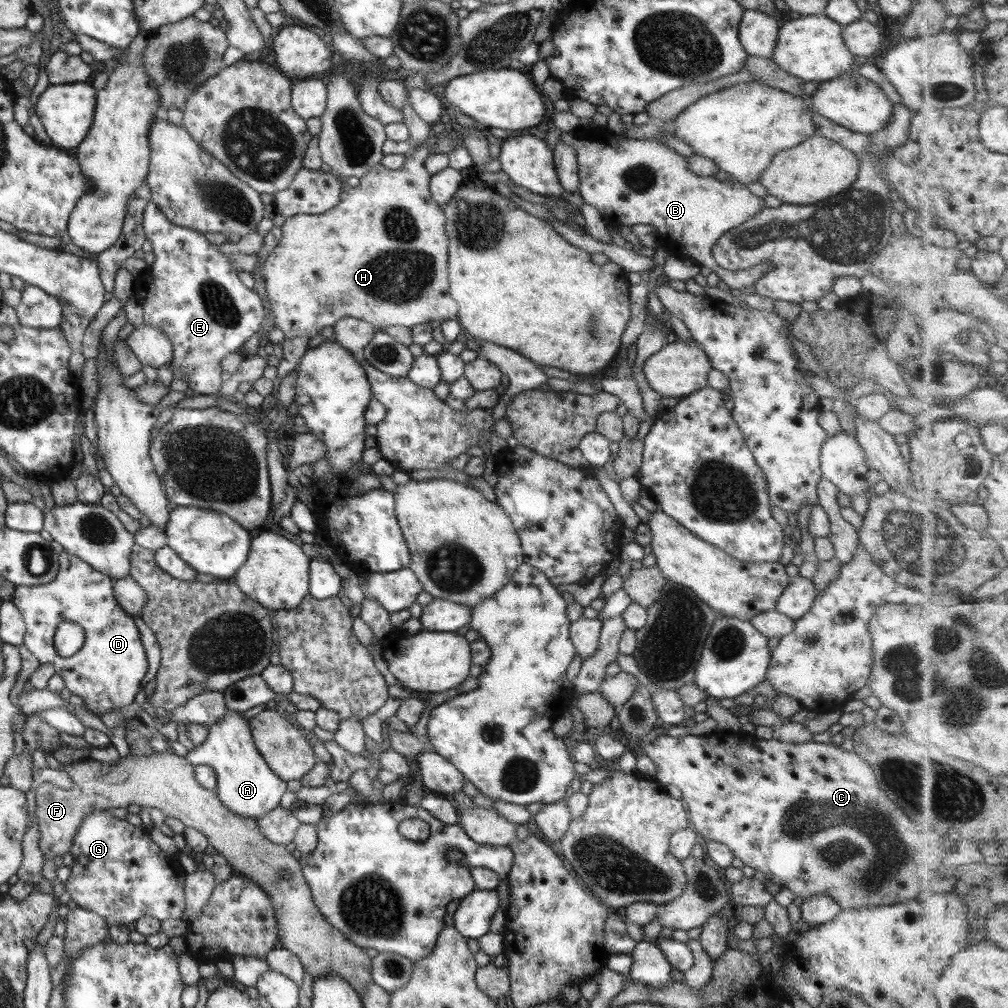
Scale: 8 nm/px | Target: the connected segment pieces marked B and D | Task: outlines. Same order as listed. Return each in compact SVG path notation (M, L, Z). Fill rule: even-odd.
M562 132L559 142L575 150L578 165L578 193L583 202L600 212L605 225L614 228L620 225L630 228L633 224L653 226L657 231L657 246L667 255L678 259L691 259L699 267L709 268L730 289L751 286L758 278L763 277L765 271L769 271L763 262L745 270L728 271L721 268L711 256L712 247L723 234L747 221L765 207L763 199L753 195L745 185L737 184L733 180L719 182L712 176L696 176L687 168L686 158L674 153L671 148L664 146L659 140L633 140L621 137L615 138L617 146L611 146L609 142L604 142L597 137L582 140L571 132Z
M62 552L58 555L58 570L52 582L15 587L11 601L26 627L25 648L39 661L39 665L51 664L54 673L62 678L64 687L70 694L82 698L86 709L95 716L134 702L147 670L139 632L133 617L116 604L112 582L77 556ZM65 620L81 626L84 635L81 649L68 658L59 657L52 644L53 633Z

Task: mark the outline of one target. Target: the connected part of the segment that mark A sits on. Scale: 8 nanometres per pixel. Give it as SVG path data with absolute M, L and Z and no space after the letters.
M227 709L216 724L205 728L207 730L205 741L186 751L183 757L194 767L197 764L207 764L213 768L216 776L214 792L219 801L229 811L251 819L257 819L279 807L279 798L286 791L285 781L273 774L257 752L248 720L245 720L241 713Z

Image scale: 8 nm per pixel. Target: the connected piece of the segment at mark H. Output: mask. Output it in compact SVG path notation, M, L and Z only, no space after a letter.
M408 98L406 99L406 104L403 106L403 109L401 109L403 121L402 124L407 128L408 131L408 142L410 143L410 148L408 148L407 153L404 155L404 164L398 169L398 170L389 170L384 169L384 167L381 164L375 164L374 166L371 166L369 170L361 176L361 179L359 179L359 184L355 187L349 187L345 184L343 184L341 188L341 194L339 196L339 202L331 208L331 210L327 210L327 212L323 212L323 214L295 214L293 216L285 218L283 224L281 224L281 238L279 238L279 243L277 244L276 248L273 248L271 250L271 254L267 255L267 259L265 259L265 263L263 263L262 268L262 277L264 280L265 290L266 290L266 297L269 301L269 307L272 311L273 315L273 324L281 332L283 333L284 338L290 338L292 339L295 336L307 336L308 338L311 338L313 335L317 335L318 332L325 326L332 327L340 318L343 317L351 317L356 318L357 320L365 321L376 329L381 329L385 326L404 326L405 328L410 329L412 326L417 326L417 324L421 323L427 323L429 320L437 320L437 322L445 321L447 319L456 319L457 318L457 304L455 304L455 301L451 296L449 296L448 293L448 276L447 276L447 254L448 254L448 239L445 235L445 219L443 216L443 211L441 210L441 206L438 205L431 197L430 192L428 189L428 183L430 180L430 175L425 169L424 163L425 160L428 158L428 154L432 151L430 151L430 146L426 144L426 141L429 137L429 130L430 126L427 125L425 122L422 122L417 116L416 113L411 109L411 106L408 104Z

